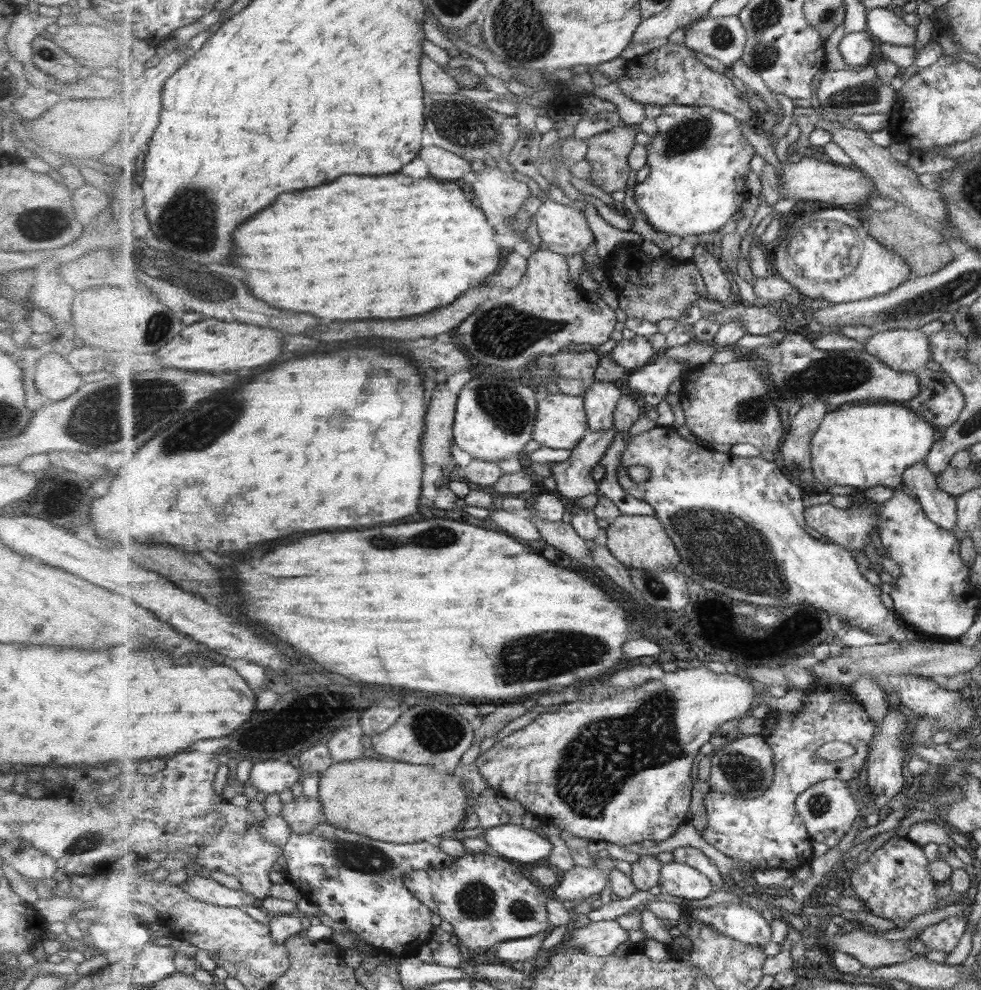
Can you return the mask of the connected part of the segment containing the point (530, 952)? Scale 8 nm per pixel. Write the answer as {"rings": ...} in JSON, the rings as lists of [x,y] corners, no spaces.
{"rings":[[[550,926],[549,930],[540,932],[531,938],[507,940],[495,948],[495,955],[501,961],[511,961],[515,966],[525,960],[535,959],[543,946],[543,940],[553,932],[553,929],[553,926]]]}

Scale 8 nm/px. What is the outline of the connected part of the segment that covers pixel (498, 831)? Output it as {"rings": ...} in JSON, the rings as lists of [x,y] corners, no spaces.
{"rings":[[[501,824],[484,831],[483,837],[499,857],[518,864],[544,864],[554,851],[554,844],[545,836],[539,836],[522,824]]]}

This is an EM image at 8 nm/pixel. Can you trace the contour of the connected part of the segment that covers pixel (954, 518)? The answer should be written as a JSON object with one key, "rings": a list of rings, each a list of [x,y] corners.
{"rings":[[[925,461],[915,464],[914,467],[907,468],[907,471],[903,474],[903,483],[916,494],[922,504],[923,510],[931,520],[934,520],[939,526],[955,532],[955,534],[960,534],[960,532],[956,532],[956,528],[958,527],[957,497],[939,488],[937,477],[927,467]]]}

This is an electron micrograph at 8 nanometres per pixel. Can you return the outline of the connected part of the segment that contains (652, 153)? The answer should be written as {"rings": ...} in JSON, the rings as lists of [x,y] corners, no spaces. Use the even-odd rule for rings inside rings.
{"rings":[[[670,104],[662,107],[662,113],[655,119],[658,131],[646,146],[650,173],[633,188],[634,201],[653,230],[670,235],[674,241],[689,234],[709,238],[721,230],[735,212],[740,212],[743,202],[751,196],[745,188],[745,178],[751,171],[750,162],[755,156],[755,148],[741,134],[740,120],[727,112],[710,106]]]}

